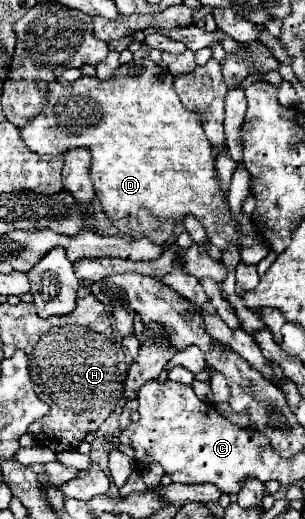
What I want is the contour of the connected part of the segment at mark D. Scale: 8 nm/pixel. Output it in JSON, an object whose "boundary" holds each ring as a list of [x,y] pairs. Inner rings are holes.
{"boundary":[[[153,62],[139,66],[124,64],[109,80],[81,76],[75,82],[51,82],[47,92],[47,108],[21,128],[25,146],[39,154],[63,154],[69,148],[87,146],[91,150],[91,180],[95,194],[99,196],[107,216],[125,224],[123,228],[127,236],[151,236],[149,230],[153,224],[153,240],[165,242],[173,236],[173,226],[181,222],[183,216],[193,214],[201,220],[207,238],[219,250],[239,244],[241,224],[233,218],[227,196],[219,186],[213,146],[205,138],[201,114],[187,110],[181,104],[173,90],[173,76],[165,66],[157,66]]]}

